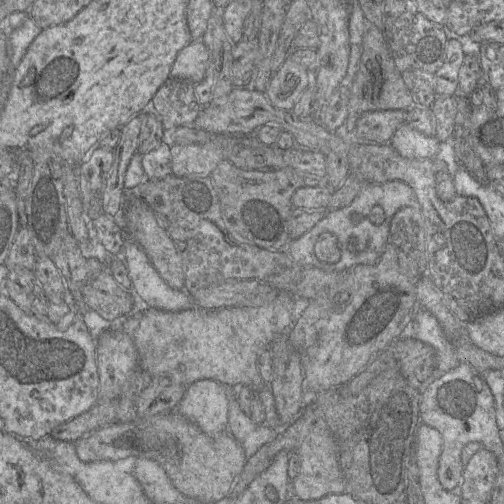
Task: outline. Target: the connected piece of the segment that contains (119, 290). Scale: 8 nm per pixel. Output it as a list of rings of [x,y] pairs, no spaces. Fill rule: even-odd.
[[[104,269],[83,288],[87,309],[98,312],[104,319],[114,323],[135,310],[135,297],[114,279],[109,269]]]

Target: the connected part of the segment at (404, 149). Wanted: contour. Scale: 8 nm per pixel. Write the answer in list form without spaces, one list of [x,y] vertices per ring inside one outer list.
[[[404,123],[395,131],[389,143],[402,157],[433,159],[440,149],[441,142],[435,136],[426,136]]]

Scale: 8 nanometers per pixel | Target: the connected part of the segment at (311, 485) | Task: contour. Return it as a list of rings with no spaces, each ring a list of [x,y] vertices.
[[[324,415],[316,418],[297,452],[301,458],[301,468],[299,474],[290,480],[295,498],[316,500],[329,494],[346,491],[345,479],[339,464],[338,445]]]

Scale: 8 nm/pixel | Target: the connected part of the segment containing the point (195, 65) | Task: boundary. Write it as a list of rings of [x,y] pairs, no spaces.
[[[202,39],[192,40],[178,53],[170,77],[197,84],[205,77],[210,51]]]

